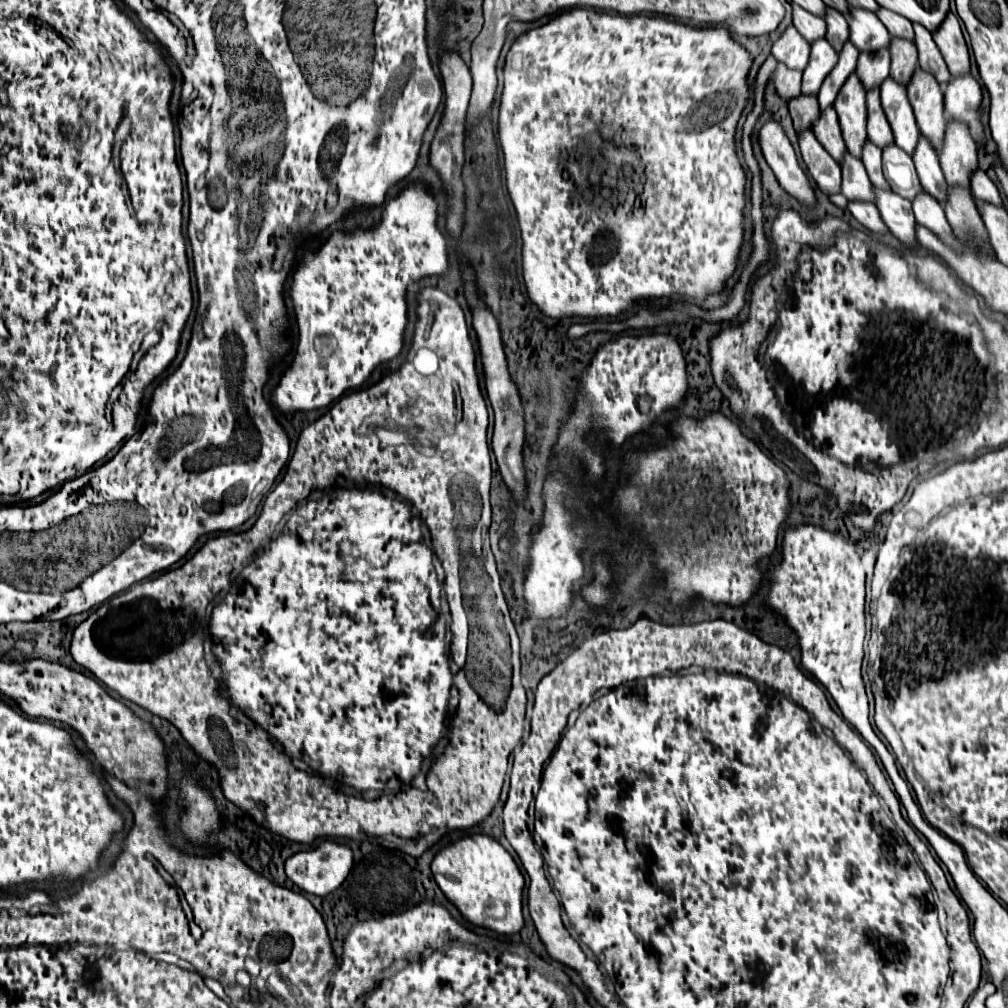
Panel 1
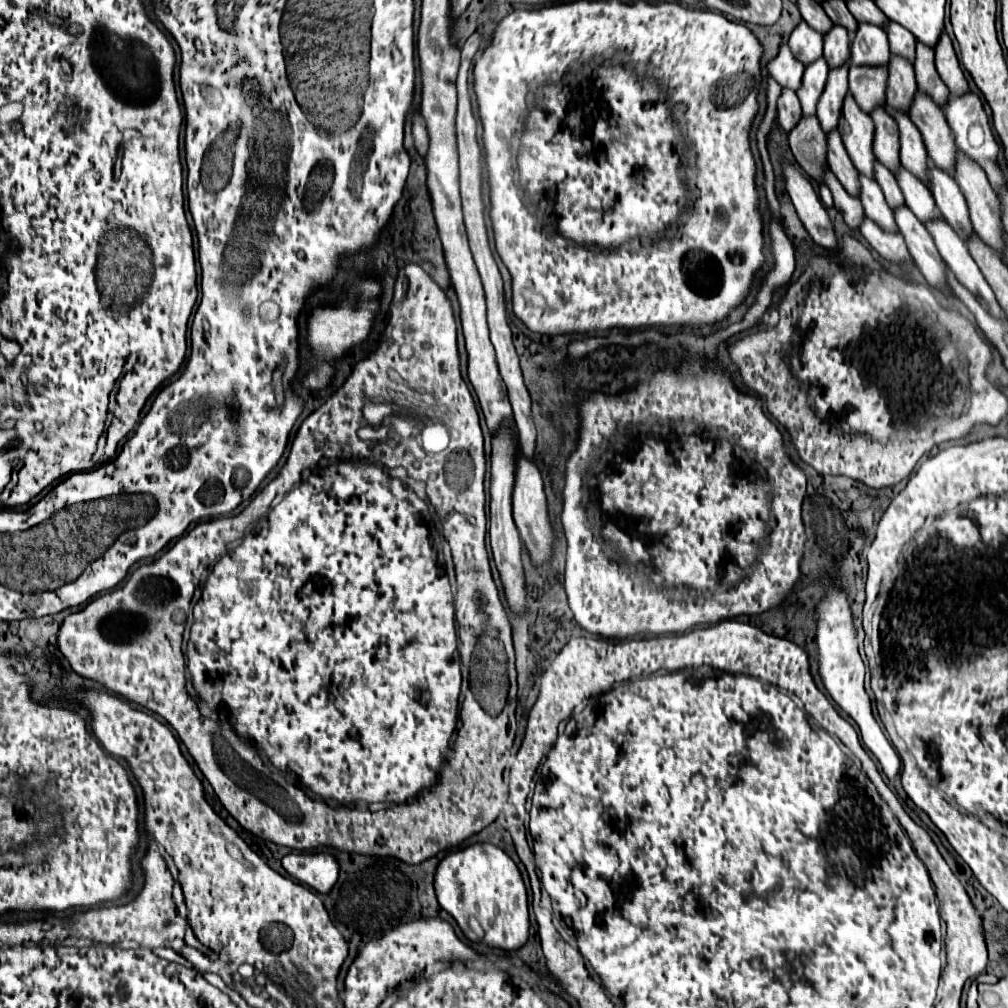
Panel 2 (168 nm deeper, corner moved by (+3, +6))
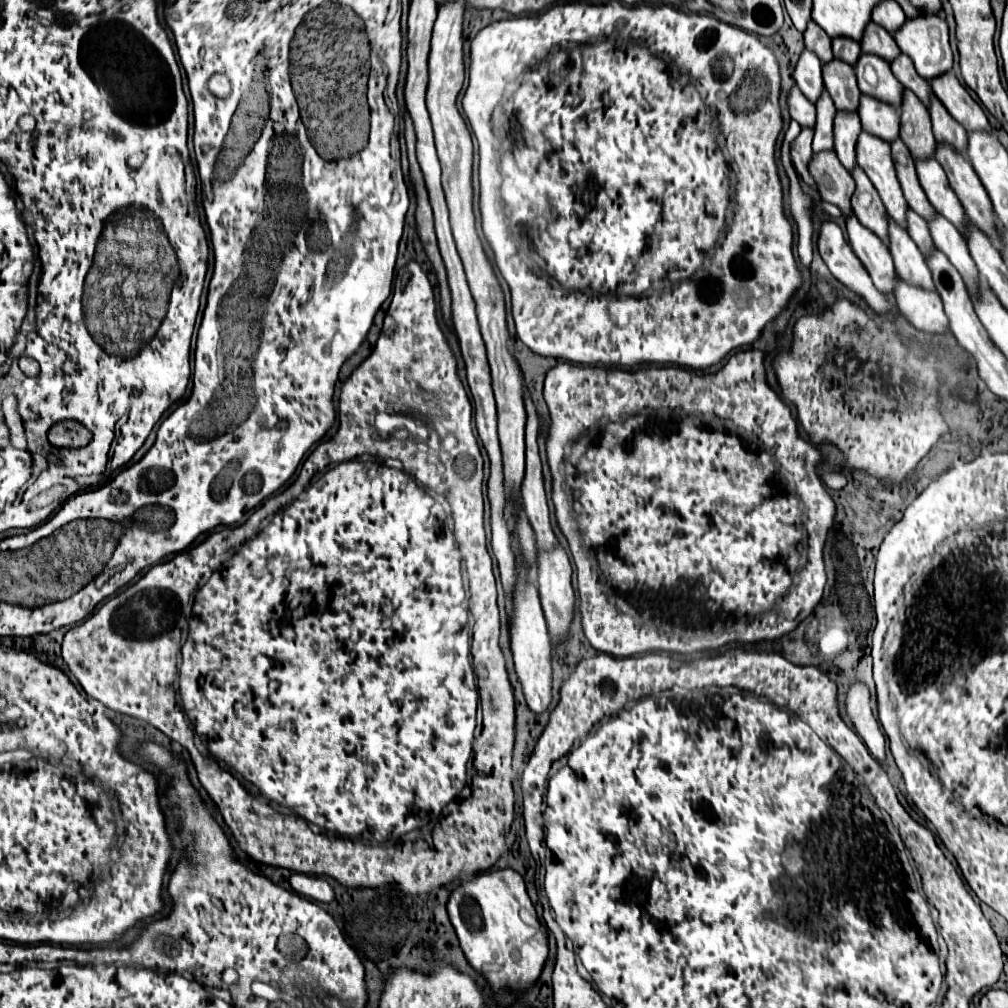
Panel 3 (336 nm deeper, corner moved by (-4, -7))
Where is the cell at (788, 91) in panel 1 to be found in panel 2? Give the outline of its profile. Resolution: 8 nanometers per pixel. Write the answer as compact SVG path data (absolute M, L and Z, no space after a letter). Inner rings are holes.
M783 90L781 98L779 98L779 124L781 128L789 134L801 120L801 104L799 104L799 98L795 92L789 92L789 90Z

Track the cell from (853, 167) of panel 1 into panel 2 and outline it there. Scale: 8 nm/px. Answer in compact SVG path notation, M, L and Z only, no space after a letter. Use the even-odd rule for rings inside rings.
M861 176L861 202L869 220L873 220L885 232L899 232L893 210L887 206L885 196L875 180Z

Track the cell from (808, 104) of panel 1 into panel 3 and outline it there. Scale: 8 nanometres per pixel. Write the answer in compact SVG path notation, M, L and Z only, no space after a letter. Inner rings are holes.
M814 153L812 161L808 163L808 171L816 183L822 201L838 205L846 217L850 211L850 197L854 193L854 179L850 177L848 169L840 165L836 153Z

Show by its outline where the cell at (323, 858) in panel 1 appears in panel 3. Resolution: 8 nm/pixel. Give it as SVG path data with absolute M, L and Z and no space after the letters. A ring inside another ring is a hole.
M292 873L290 885L302 897L308 897L308 899L314 899L320 903L330 903L334 899L334 889L330 887L330 883L324 877Z

